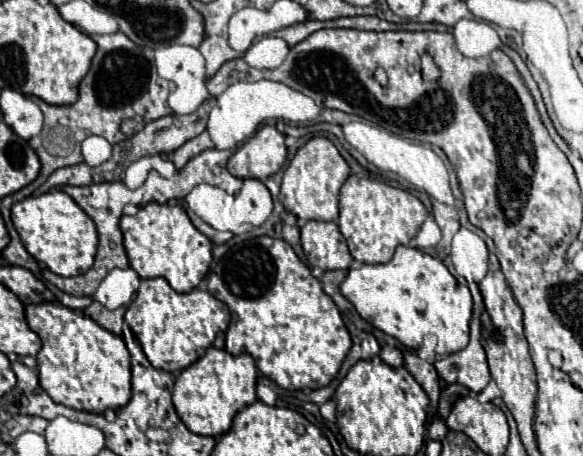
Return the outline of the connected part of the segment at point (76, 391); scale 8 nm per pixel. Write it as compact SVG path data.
M59 301L29 303L25 317L43 343L37 353L39 385L55 403L103 413L105 409L119 409L131 399L131 355L119 335Z

